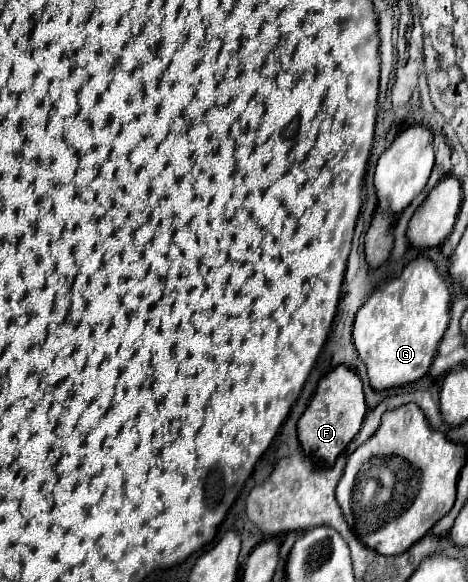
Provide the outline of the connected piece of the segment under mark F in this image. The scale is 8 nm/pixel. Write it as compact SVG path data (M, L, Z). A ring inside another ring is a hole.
M337 366L325 378L321 378L311 404L299 418L297 438L305 456L317 458L327 466L333 466L337 456L347 448L347 444L359 432L365 414L367 414L367 404L365 404L363 384L359 376L351 368Z

